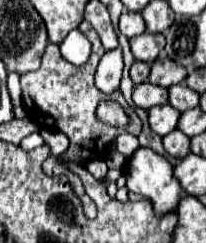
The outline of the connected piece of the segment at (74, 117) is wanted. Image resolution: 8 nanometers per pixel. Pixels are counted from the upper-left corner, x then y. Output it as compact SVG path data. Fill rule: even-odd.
M82 21L78 29L80 29L80 31L90 39L90 43L92 43L90 59L88 59L84 65L76 67L76 65L68 63L68 61L60 55L60 47L58 47L56 43L48 43L48 45L46 45L46 53L44 53L44 57L42 57L40 69L34 71L34 73L24 73L24 75L20 77L20 83L22 83L22 97L24 97L24 105L26 105L28 117L36 119L38 125L44 125L44 127L48 127L48 129L62 131L62 133L68 137L68 141L70 141L70 147L66 149L66 153L62 153L62 155L58 155L58 157L50 157L50 159L44 161L44 173L48 173L48 175L66 175L66 177L70 179L72 189L76 191L76 195L80 195L80 199L82 199L82 203L84 203L86 215L88 215L88 217L96 217L96 205L94 205L94 201L86 195L80 177L78 177L74 171L70 171L64 163L66 163L66 161L72 161L72 163L76 163L76 165L86 167L86 163L92 161L92 159L84 159L84 153L86 153L88 149L94 149L100 141L102 141L102 159L104 159L106 153L108 153L108 147L110 147L110 143L116 139L116 135L120 135L120 133L138 135L138 133L142 131L142 121L140 121L140 117L134 113L134 109L128 107L128 103L126 103L126 99L124 99L124 95L122 95L120 89L114 91L108 97L94 85L96 65L98 65L100 57L104 55L104 47L102 47L102 43L100 43L100 39L98 39L98 33L94 31L94 27L92 27L90 23ZM106 99L118 101L118 103L124 107L124 111L134 119L134 129L114 129L114 127L104 125L104 123L100 123L100 121L96 119L96 113L94 113L94 111L96 111L96 105L98 105L98 101Z

